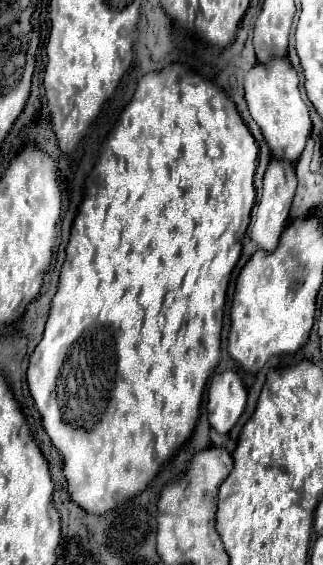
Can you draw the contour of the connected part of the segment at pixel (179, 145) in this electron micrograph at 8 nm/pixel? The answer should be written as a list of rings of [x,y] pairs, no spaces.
[[[172,63],[162,71],[144,75],[138,81],[130,103],[120,113],[118,123],[114,125],[100,149],[98,163],[86,177],[86,195],[72,223],[72,233],[66,247],[66,261],[60,269],[60,285],[52,299],[42,341],[30,355],[26,377],[30,395],[42,417],[42,425],[54,447],[64,457],[68,493],[74,503],[90,513],[106,513],[118,507],[118,503],[124,503],[124,499],[130,499],[136,493],[144,491],[144,487],[154,479],[164,461],[186,443],[196,425],[206,379],[220,359],[220,333],[226,287],[230,281],[230,273],[238,263],[242,239],[250,223],[250,211],[256,201],[254,173],[258,165],[258,145],[254,145],[254,141],[256,139],[242,121],[234,101],[216,83],[198,75],[196,71],[190,71],[182,63]]]

